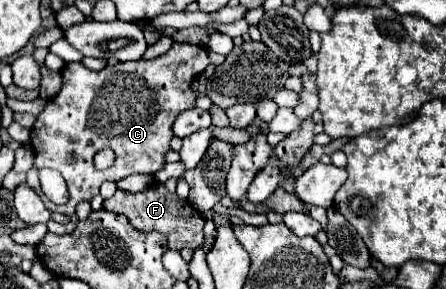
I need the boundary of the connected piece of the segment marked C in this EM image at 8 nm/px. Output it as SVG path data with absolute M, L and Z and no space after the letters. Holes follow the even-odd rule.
M173 43L173 47L147 61L109 63L103 71L91 71L83 63L67 63L61 69L63 87L47 101L45 109L33 123L31 149L35 165L27 173L33 191L43 193L37 171L47 167L63 175L69 189L69 203L55 205L39 195L49 211L73 215L81 201L91 201L103 181L119 181L133 173L157 173L165 165L165 153L171 149L173 121L177 113L195 107L195 91L191 83L209 65L209 55L201 45ZM101 147L115 151L115 163L105 171L95 171L93 157Z

